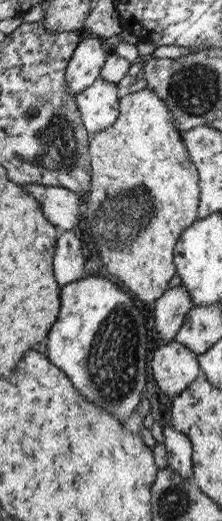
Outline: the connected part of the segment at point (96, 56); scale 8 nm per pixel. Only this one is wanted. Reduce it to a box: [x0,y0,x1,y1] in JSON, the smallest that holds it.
[64,34,110,97]

